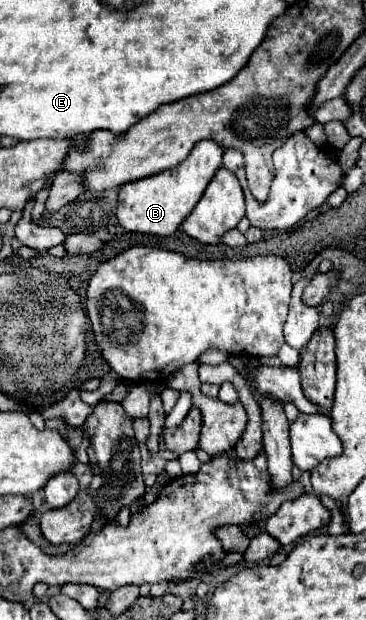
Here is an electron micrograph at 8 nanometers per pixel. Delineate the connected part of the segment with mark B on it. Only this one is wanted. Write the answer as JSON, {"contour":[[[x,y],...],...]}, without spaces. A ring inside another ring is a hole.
{"contour":[[[202,140],[192,148],[188,158],[178,166],[124,184],[120,188],[118,210],[116,210],[120,224],[128,232],[142,232],[142,234],[156,234],[156,236],[174,234],[184,222],[184,218],[198,204],[200,196],[204,194],[216,170],[222,166],[222,154],[224,148],[218,146],[214,140]]]}

